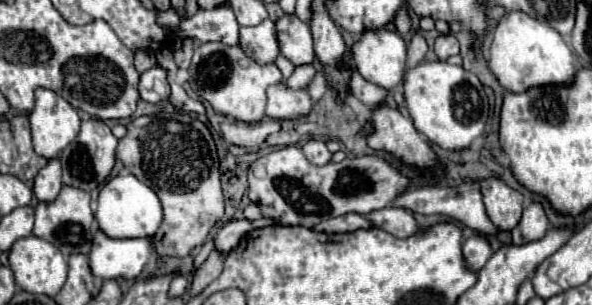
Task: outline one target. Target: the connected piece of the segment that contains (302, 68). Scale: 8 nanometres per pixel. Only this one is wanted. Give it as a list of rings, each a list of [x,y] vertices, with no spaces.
[[[299,65],[299,67],[295,69],[295,73],[293,73],[285,83],[287,83],[287,87],[291,87],[291,89],[307,89],[315,75],[317,75],[317,69],[315,69],[313,65]]]

